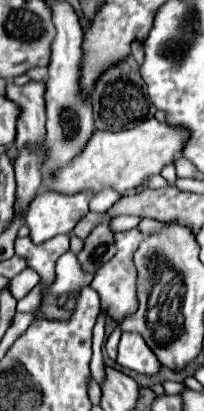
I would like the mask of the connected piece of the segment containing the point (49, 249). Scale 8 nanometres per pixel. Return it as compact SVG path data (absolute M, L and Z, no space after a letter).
M70 234L54 236L38 246L32 244L30 238L16 238L16 256L24 258L26 266L32 268L34 272L38 272L40 284L44 288L48 288L56 282L56 274L54 274L56 260L62 254L66 254L68 248L70 248Z

